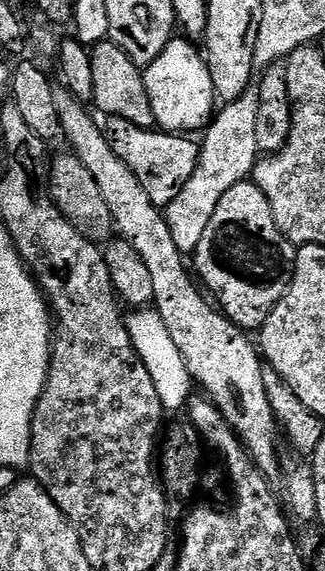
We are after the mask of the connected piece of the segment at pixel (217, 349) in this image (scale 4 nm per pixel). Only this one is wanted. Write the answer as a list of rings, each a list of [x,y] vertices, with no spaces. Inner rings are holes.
[[[64,87],[55,88],[54,94],[56,111],[60,111],[62,137],[96,179],[121,240],[132,243],[147,264],[152,274],[153,308],[164,319],[164,327],[168,327],[168,335],[172,335],[172,343],[176,343],[191,378],[197,384],[198,381],[202,384],[201,390],[238,434],[250,457],[257,463],[258,470],[271,479],[277,478],[280,473],[280,426],[272,411],[272,403],[268,403],[268,391],[264,387],[262,374],[264,361],[255,342],[253,345],[246,338],[249,337],[247,330],[241,329],[225,313],[202,298],[203,290],[196,284],[188,265],[186,270],[182,262],[185,261],[184,255],[176,247],[176,239],[172,239],[165,212],[154,205],[152,199],[148,199],[148,191],[140,187],[140,179],[132,175],[132,167],[128,167],[128,163],[116,155],[103,126],[94,122],[95,114]]]

